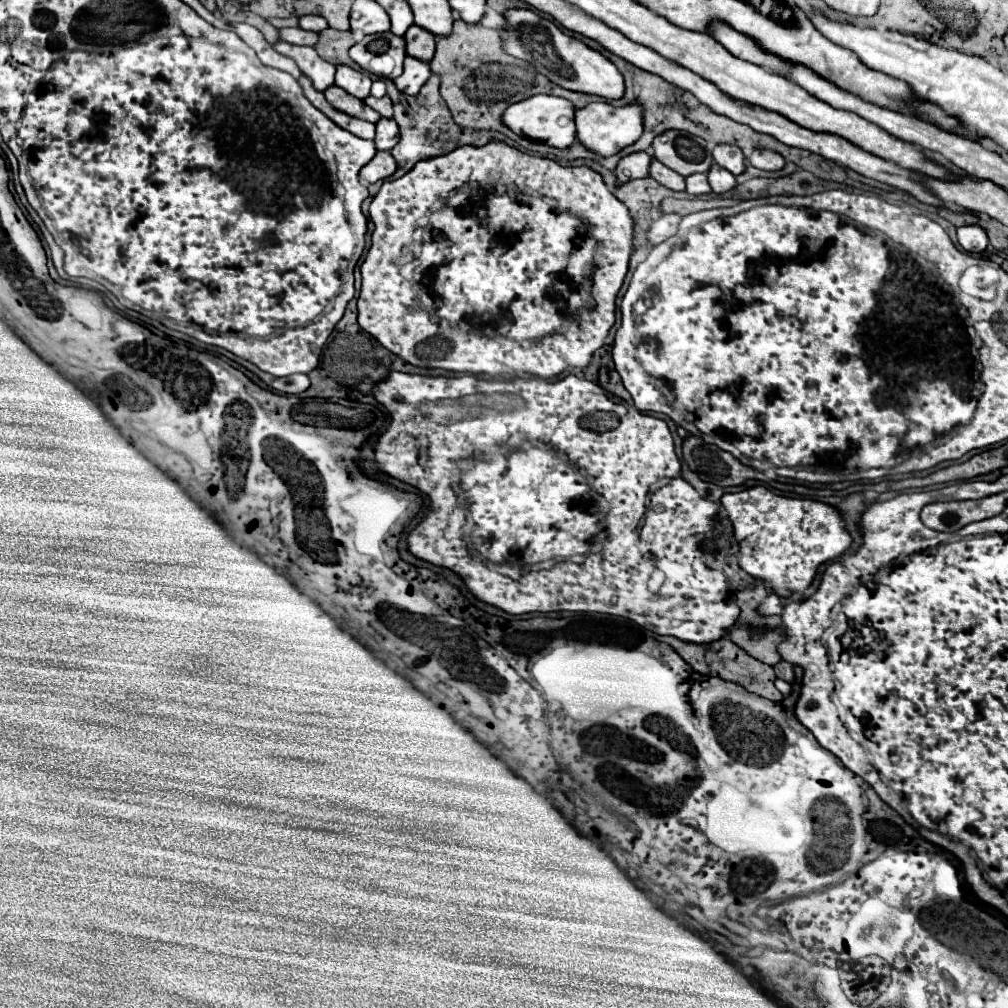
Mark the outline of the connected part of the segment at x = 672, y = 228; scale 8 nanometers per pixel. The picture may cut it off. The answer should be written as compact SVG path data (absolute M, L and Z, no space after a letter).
M663 215L663 217L659 217L657 221L651 223L651 227L647 231L647 241L651 245L657 245L657 243L663 243L665 239L673 237L677 233L679 221L681 221L679 215Z

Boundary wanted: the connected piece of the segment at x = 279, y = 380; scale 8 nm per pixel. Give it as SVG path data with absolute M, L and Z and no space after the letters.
M255 371L255 375L265 383L269 385L271 389L279 391L279 393L287 393L287 395L299 395L303 393L305 389L309 389L309 377L307 375L291 375L291 377L273 377L269 373L263 373L263 371Z

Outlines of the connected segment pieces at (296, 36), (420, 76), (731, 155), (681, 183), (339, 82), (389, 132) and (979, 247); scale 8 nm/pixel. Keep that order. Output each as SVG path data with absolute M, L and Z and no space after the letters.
M299 27L295 29L279 29L279 41L293 43L293 45L315 45L319 39L317 33L313 31L301 31Z
M407 57L405 59L405 71L403 71L403 75L399 75L393 83L395 83L395 87L401 93L405 93L405 95L417 95L419 89L427 83L429 77L431 77L429 63L419 61L415 57Z
M717 145L713 149L713 159L733 175L741 175L745 171L745 155L735 145Z
M657 159L651 161L651 177L655 181L659 181L663 187L673 189L673 191L685 191L685 177L681 177L679 173L671 171L669 167L665 167L663 163L659 163Z
M339 65L337 67L337 75L335 75L335 85L341 87L343 91L347 91L349 95L355 95L357 99L365 99L371 91L371 77L367 73L355 71L351 67Z
M379 119L377 135L375 135L375 149L377 151L391 151L399 143L399 127L393 119Z
M967 225L957 229L957 241L967 253L983 253L987 247L987 235L979 225Z

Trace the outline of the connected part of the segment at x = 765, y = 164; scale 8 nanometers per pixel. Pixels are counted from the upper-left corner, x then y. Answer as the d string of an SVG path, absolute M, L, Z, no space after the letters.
M755 149L749 155L749 163L763 171L781 171L785 167L785 159L779 153L769 149Z

